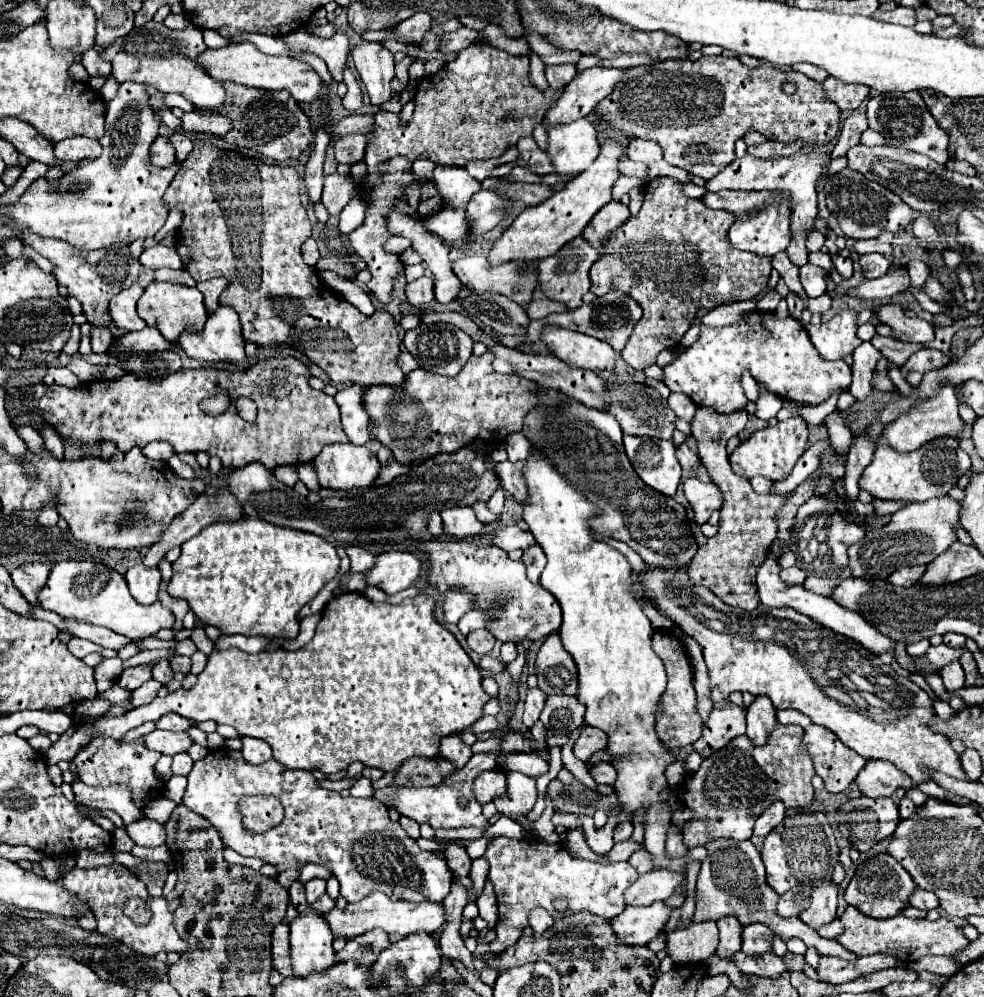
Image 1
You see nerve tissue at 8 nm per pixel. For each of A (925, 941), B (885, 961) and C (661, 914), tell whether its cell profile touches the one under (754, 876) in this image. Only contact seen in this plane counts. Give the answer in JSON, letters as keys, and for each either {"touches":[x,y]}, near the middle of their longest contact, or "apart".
{"A":{"touches":[847,948]},"B":{"touches":[839,956]},"C":"apart"}

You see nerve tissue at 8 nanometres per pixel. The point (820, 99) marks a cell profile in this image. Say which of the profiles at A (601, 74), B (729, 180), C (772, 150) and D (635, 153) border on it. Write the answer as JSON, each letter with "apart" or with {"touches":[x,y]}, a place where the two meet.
{"A":{"touches":[611,90]},"B":{"touches":[721,169]},"C":{"touches":[788,142]},"D":{"touches":[651,140]}}

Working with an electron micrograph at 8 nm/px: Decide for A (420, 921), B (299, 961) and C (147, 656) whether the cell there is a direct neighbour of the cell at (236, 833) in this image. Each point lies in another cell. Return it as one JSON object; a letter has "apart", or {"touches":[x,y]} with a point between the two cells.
{"A":{"touches":[395,899]},"B":"apart","C":"apart"}

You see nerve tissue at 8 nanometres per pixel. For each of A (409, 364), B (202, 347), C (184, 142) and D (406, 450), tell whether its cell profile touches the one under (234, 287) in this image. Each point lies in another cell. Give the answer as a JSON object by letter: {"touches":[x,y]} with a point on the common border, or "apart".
{"A":{"touches":[397,363]},"B":{"touches":[238,319]},"C":{"touches":[188,154]},"D":{"touches":[385,384]}}

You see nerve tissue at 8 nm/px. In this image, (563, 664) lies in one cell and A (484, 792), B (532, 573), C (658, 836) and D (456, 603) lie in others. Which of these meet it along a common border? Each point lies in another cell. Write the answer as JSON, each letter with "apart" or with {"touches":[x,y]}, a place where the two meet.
{"A":"apart","B":"apart","C":{"touches":[572,659]},"D":"apart"}

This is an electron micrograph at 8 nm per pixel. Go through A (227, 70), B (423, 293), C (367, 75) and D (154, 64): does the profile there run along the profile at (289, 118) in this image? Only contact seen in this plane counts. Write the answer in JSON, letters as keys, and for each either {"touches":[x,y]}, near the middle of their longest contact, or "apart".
{"A":{"touches":[264,89]},"B":"apart","C":"apart","D":{"touches":[221,105]}}

